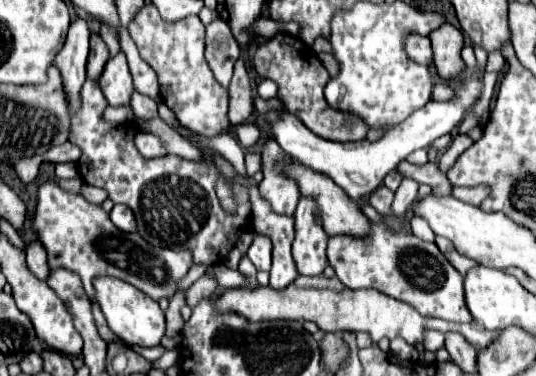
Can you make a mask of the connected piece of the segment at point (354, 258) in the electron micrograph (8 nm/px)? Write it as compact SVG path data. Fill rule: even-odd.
M403 178L399 190L395 192L393 202L393 216L385 218L385 222L395 228L395 234L389 232L385 226L373 224L371 234L367 238L351 238L351 236L333 236L329 238L327 258L329 264L335 268L337 278L349 288L375 288L393 296L395 300L407 302L421 316L433 316L447 322L469 322L473 316L469 308L465 308L465 290L463 290L463 276L445 260L437 244L423 242L417 236L405 234L401 230L399 218L407 212L409 204L417 198L419 184L411 178Z

